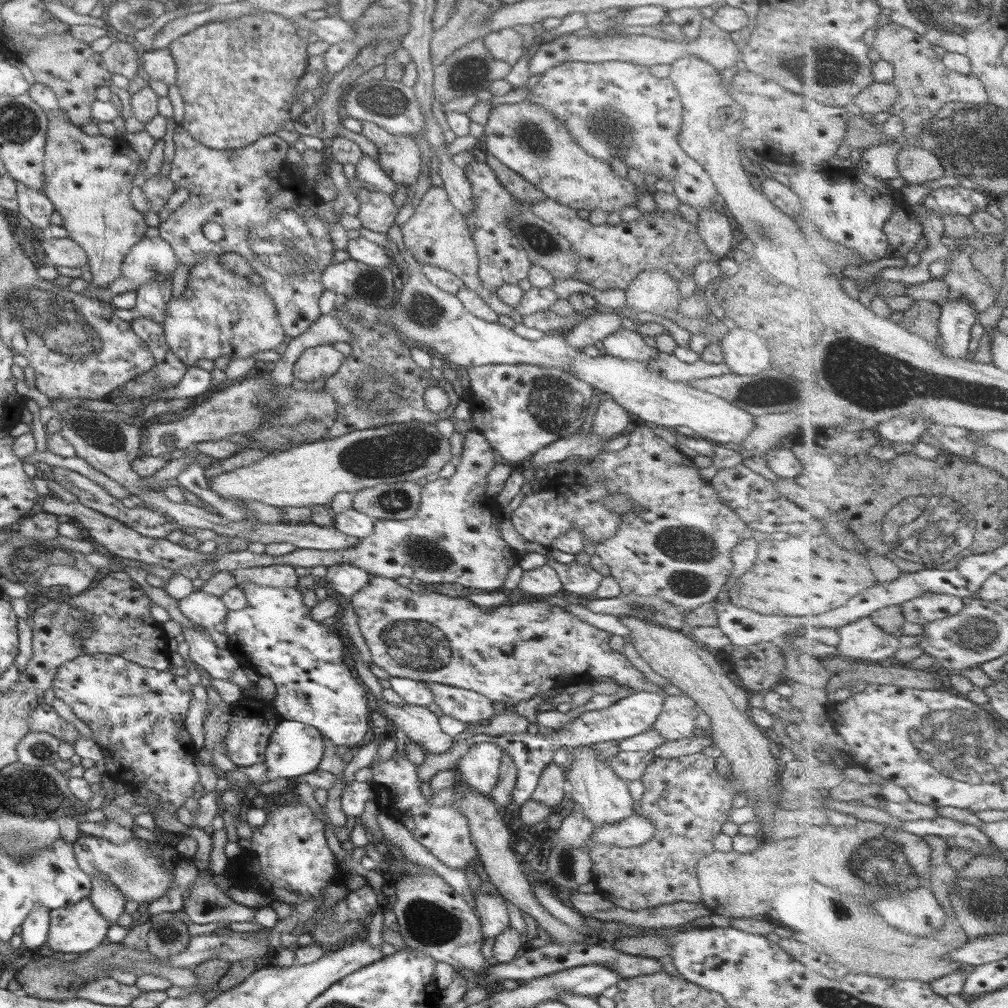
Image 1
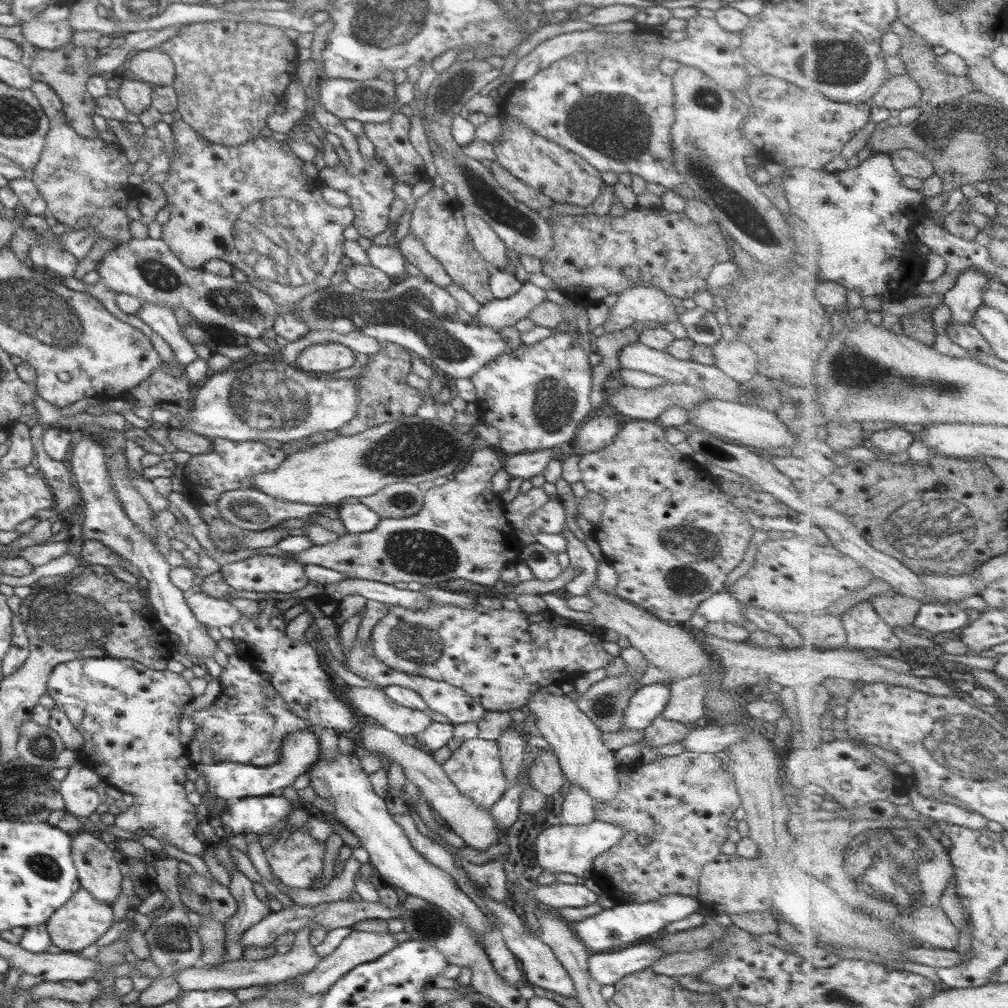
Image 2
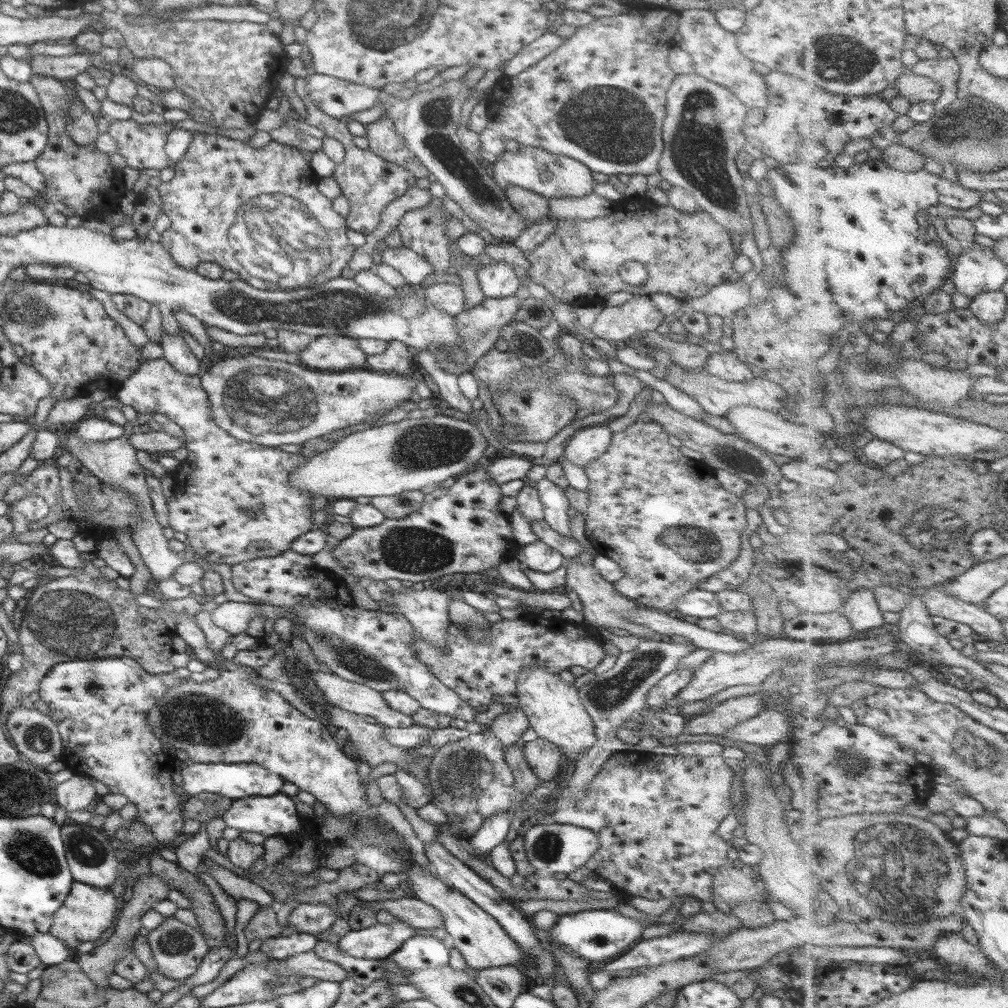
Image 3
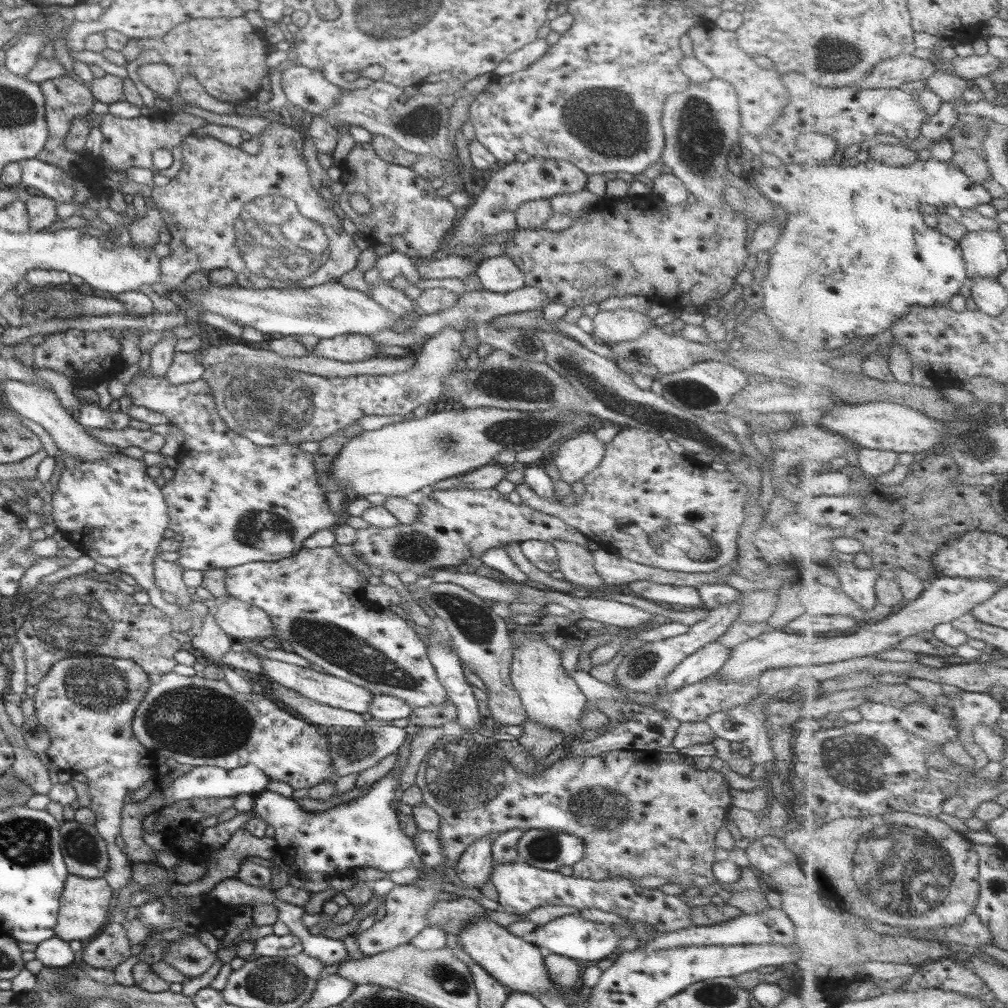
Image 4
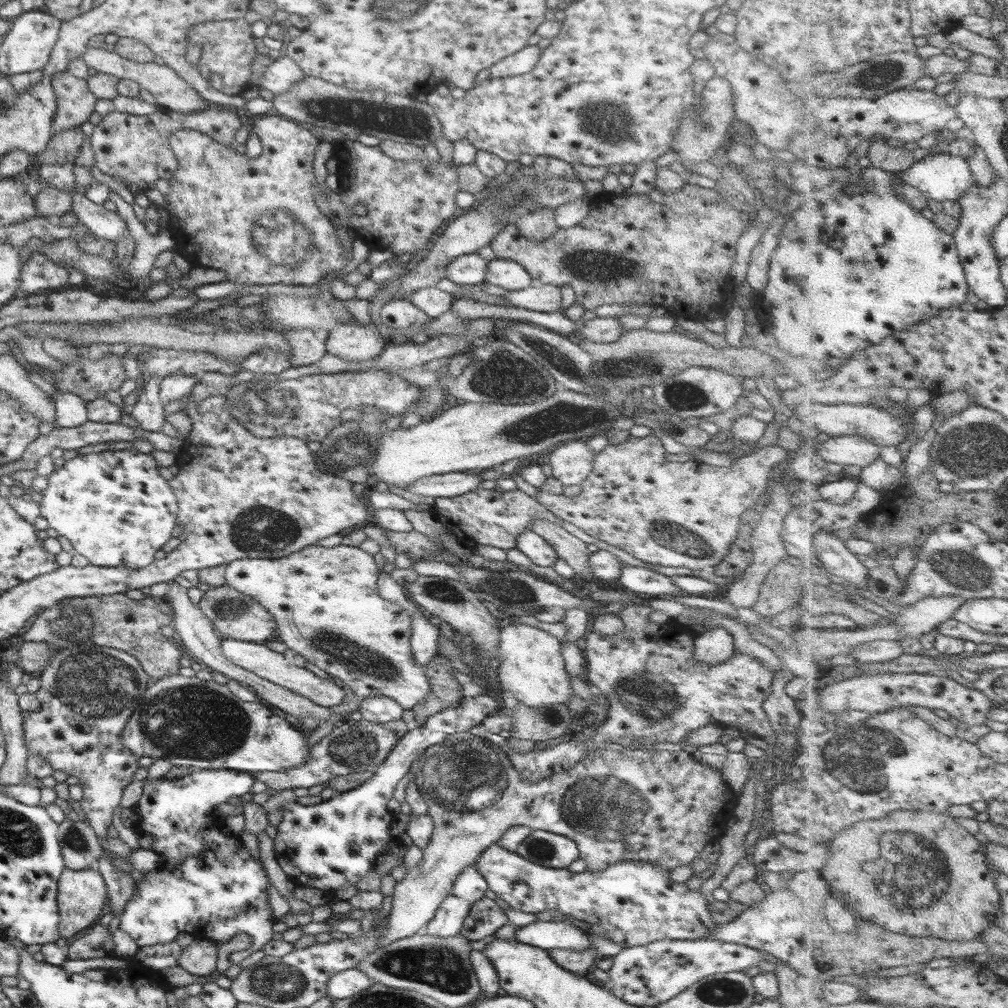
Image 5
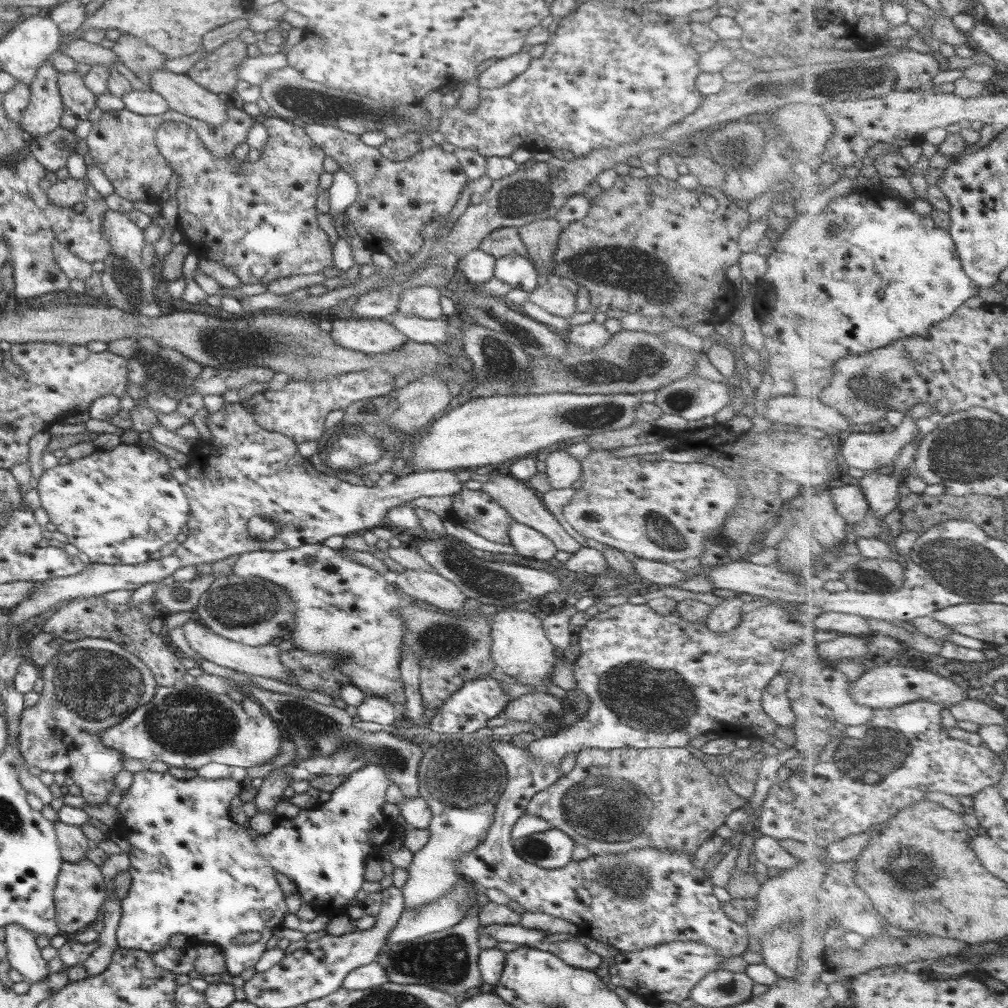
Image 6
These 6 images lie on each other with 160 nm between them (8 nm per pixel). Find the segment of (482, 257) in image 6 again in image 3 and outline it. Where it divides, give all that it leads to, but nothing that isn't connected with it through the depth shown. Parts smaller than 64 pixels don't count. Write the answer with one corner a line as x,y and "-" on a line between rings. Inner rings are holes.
387,248
381,252
380,258
382,264
393,268
409,285
420,285
433,273
431,264
407,248

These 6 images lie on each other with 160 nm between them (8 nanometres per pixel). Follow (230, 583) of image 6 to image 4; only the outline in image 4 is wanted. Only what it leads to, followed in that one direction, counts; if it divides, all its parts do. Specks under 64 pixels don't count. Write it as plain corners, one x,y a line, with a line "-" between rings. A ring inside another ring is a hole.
231,596
216,599
213,615
217,626
234,641
273,638
274,629
267,614

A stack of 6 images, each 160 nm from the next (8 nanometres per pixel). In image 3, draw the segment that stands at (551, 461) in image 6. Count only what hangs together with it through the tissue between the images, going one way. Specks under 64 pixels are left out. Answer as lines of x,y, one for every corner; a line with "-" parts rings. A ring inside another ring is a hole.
606,425
582,427
570,436
561,459
583,469
607,450
611,437
612,432

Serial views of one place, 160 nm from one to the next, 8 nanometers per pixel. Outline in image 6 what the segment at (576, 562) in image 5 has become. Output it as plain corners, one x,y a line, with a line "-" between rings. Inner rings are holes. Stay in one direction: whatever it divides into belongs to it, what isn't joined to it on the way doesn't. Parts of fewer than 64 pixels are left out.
491,475
480,484
479,490
490,496
495,502
498,502
499,506
502,506
507,511
513,521
530,526
533,530
540,532
539,534
543,534
545,538
555,545
557,551
572,553
581,548
579,543
565,533
562,526
557,523
553,515
545,508
540,496
528,487
525,482
517,480
511,475

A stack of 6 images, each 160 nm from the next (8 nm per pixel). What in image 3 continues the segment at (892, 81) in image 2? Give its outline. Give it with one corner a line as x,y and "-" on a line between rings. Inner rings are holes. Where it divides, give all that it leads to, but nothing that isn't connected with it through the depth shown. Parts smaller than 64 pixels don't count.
911,71
901,74
896,84
891,86
898,91
897,96
905,97
911,104
932,102
941,98
943,85
927,76
919,76

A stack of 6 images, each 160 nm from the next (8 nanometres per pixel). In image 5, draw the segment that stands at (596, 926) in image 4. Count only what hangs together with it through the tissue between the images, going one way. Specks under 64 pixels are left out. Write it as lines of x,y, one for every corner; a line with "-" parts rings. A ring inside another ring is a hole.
567,920
533,921
523,927
515,927
512,936
517,942
535,946
541,950
589,948
588,934
577,929

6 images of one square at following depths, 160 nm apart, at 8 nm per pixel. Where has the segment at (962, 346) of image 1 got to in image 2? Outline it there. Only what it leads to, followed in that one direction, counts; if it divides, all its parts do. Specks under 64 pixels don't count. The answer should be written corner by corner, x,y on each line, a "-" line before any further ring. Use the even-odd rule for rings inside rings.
977,270
960,274
954,288
944,296
943,304
951,311
951,324
972,324
983,305
983,291
992,281

